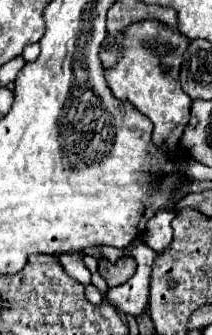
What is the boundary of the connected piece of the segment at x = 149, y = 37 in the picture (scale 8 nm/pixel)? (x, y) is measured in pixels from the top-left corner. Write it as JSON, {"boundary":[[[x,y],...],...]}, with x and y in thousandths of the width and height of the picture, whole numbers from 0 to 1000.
{"boundary":[[[670,60],[585,84],[585,113],[557,125],[575,167],[528,203],[491,203],[491,233],[509,263],[557,299],[613,304],[642,328],[660,328],[726,370],[717,418],[755,436],[811,442],[840,430],[896,358],[896,310],[887,281],[858,275],[840,251],[840,209],[858,191],[858,167],[887,143],[887,119],[792,78],[745,72],[736,60]]]}

